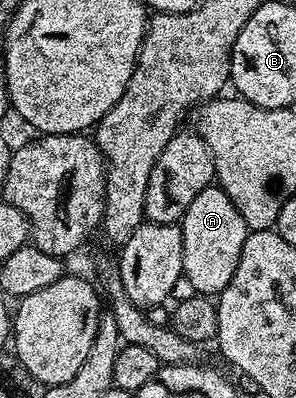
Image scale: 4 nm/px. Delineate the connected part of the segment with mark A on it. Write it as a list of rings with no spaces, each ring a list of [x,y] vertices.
[[[209,186],[189,202],[189,210],[185,210],[181,221],[183,230],[183,280],[191,283],[196,293],[215,298],[229,286],[229,278],[233,278],[237,270],[237,262],[241,262],[241,246],[245,246],[248,234],[247,223],[243,215],[233,206],[229,194],[218,186]]]

